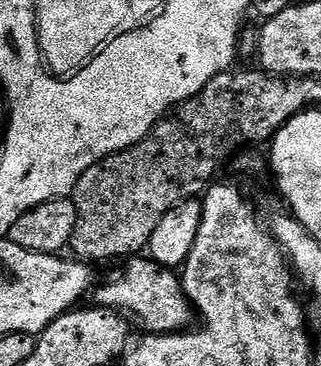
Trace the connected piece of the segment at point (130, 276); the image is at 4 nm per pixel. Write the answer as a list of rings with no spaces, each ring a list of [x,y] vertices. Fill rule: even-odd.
[[[145,255],[130,257],[122,269],[113,269],[101,286],[91,293],[92,304],[102,309],[111,309],[122,315],[134,313],[150,334],[180,333],[188,330],[195,321],[195,310],[181,284],[180,276],[174,270],[155,263]],[[97,289],[97,290],[96,290]],[[193,321],[193,322],[192,322]]]

